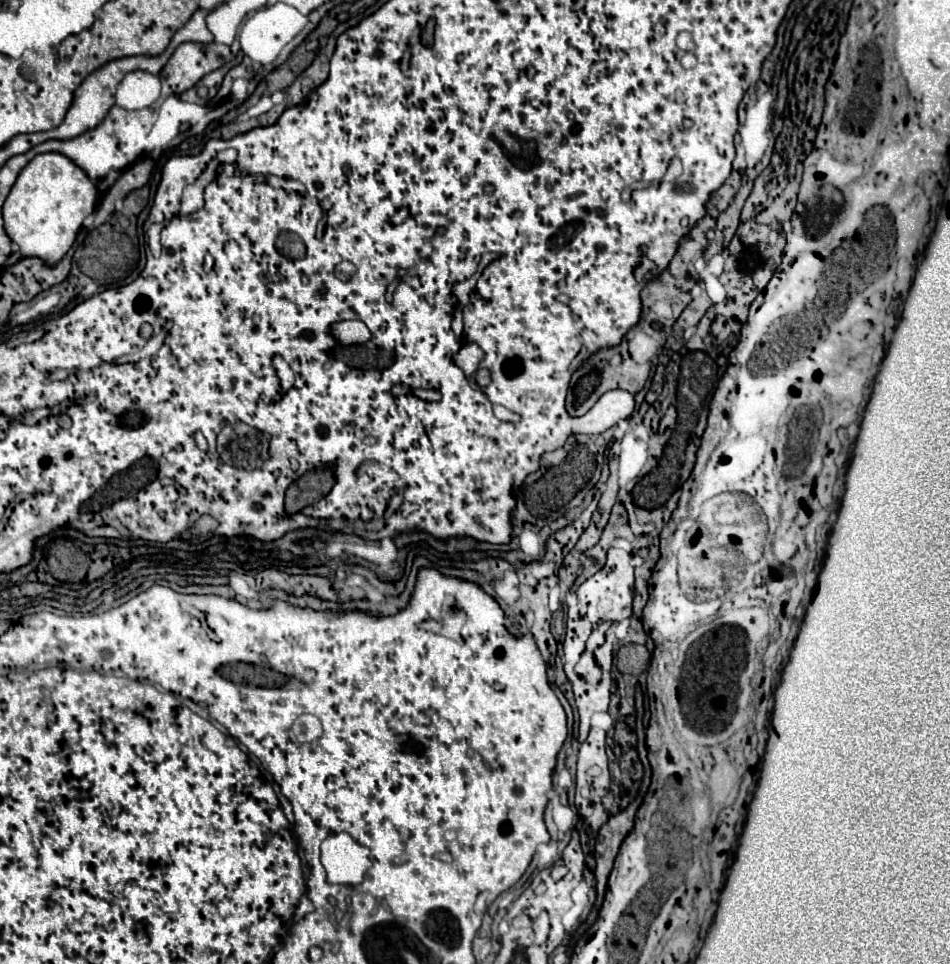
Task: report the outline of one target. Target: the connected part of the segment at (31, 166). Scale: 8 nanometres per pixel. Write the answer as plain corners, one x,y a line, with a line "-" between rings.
58,152
38,154
18,174
4,202
6,232
12,242
18,244
22,256
42,256
42,260
54,264
54,260
60,260
74,244
84,218
94,212
96,198
96,182
70,158

